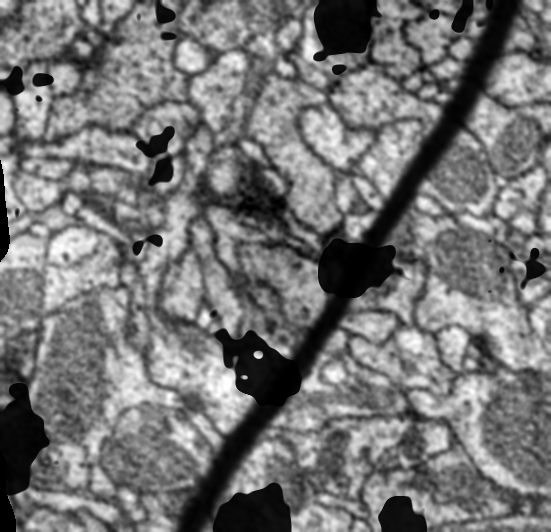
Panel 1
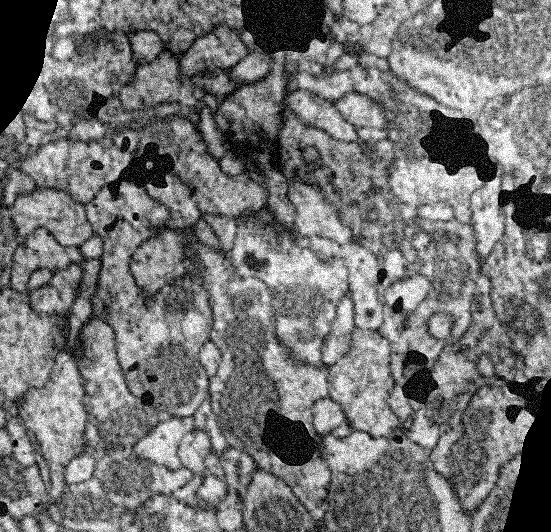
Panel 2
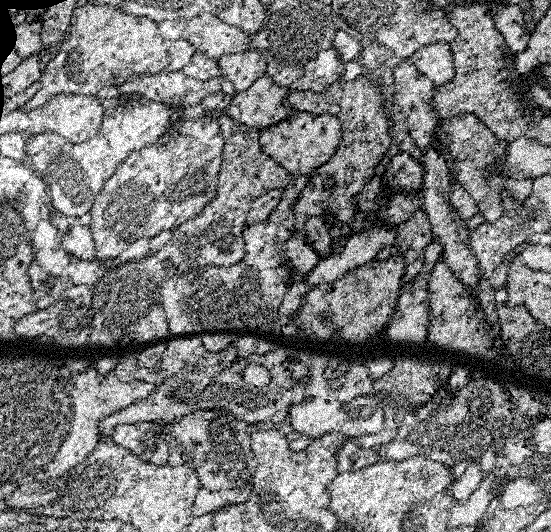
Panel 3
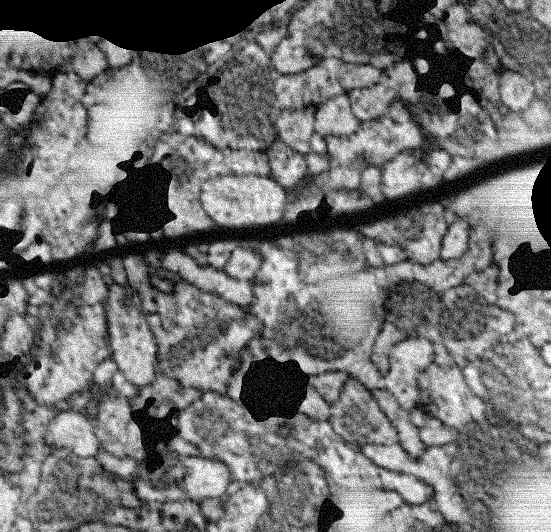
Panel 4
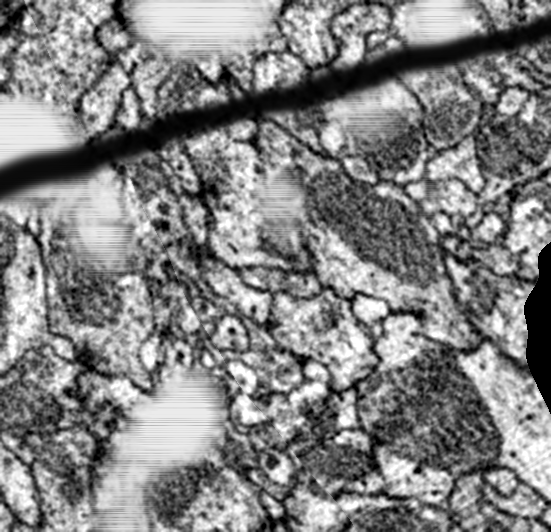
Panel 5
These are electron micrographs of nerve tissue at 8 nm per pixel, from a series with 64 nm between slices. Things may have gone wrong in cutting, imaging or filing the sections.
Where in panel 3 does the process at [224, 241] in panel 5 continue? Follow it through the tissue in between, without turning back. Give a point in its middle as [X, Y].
[238, 309]

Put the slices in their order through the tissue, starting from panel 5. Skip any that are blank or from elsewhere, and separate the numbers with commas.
5, 2, 1, 3, 4

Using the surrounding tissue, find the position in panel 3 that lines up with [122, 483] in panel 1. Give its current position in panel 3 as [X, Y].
[476, 455]

